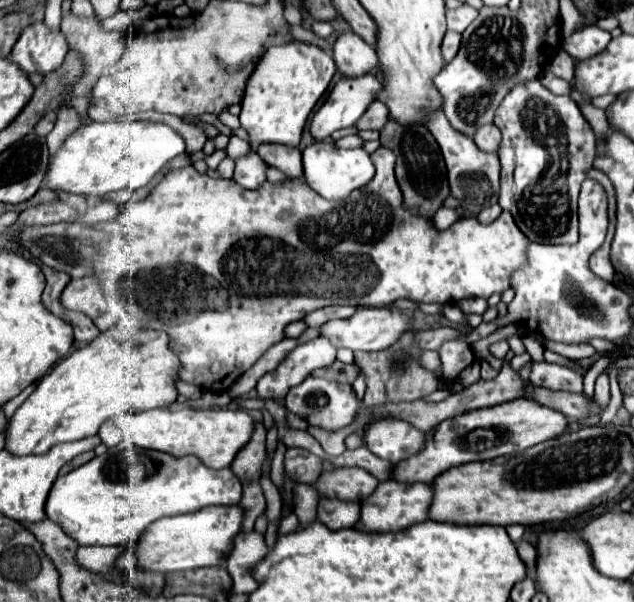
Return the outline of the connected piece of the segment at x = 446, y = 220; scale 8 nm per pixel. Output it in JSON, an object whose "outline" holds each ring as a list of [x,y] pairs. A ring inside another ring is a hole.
{"outline":[[[440,207],[435,213],[433,223],[438,230],[445,230],[449,228],[455,221],[459,219],[459,215],[455,209],[447,207]]]}

